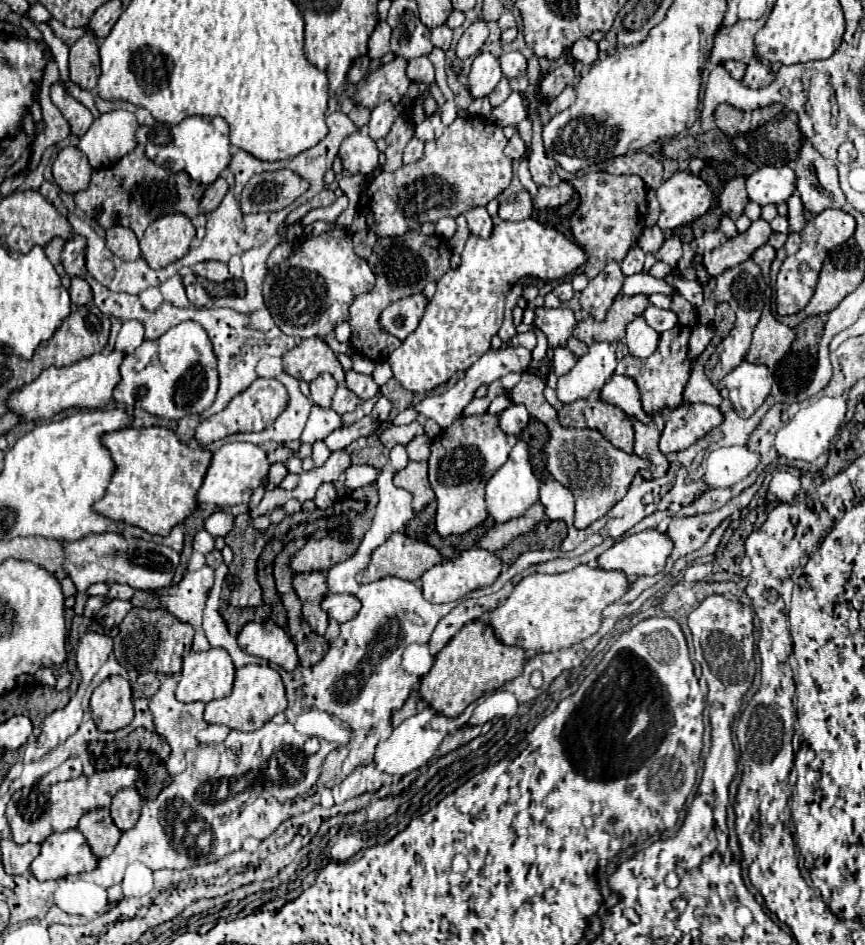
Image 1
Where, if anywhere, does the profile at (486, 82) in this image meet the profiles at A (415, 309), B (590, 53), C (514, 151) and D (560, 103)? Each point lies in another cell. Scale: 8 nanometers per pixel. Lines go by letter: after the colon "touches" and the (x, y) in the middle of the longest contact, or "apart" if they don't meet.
A: apart
B: apart
C: apart
D: apart

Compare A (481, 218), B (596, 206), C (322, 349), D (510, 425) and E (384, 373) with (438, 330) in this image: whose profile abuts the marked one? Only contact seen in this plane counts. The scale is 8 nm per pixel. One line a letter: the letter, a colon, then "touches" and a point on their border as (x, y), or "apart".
A: touches (482, 236)
B: touches (582, 249)
C: apart
D: apart
E: touches (391, 368)

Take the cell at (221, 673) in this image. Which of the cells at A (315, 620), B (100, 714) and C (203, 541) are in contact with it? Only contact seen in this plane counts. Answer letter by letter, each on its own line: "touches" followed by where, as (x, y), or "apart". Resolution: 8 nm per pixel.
A: apart
B: apart
C: apart

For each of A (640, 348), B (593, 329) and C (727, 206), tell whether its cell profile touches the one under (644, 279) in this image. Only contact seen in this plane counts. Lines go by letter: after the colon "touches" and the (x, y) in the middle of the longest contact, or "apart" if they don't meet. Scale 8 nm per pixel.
A: apart
B: touches (634, 294)
C: apart

